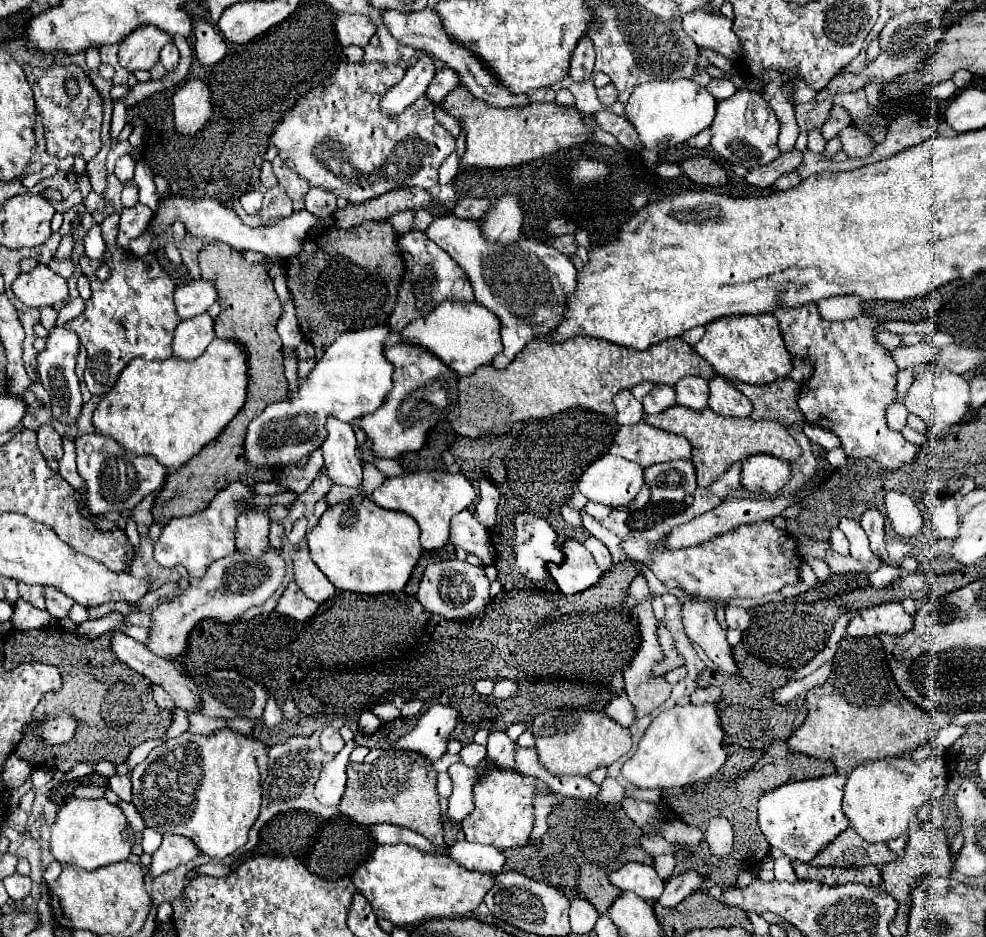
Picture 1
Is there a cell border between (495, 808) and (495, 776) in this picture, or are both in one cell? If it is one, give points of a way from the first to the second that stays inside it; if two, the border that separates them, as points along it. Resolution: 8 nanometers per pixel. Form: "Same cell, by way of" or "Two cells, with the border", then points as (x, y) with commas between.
Same cell, by way of (499, 788)

